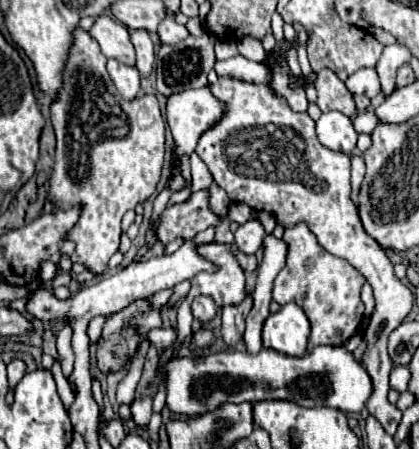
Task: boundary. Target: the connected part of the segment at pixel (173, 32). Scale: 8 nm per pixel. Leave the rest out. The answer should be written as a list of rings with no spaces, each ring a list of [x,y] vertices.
[[[165,19],[165,21],[161,21],[157,33],[159,33],[159,41],[161,41],[161,45],[175,45],[177,41],[183,41],[183,39],[189,35],[189,31],[185,29],[185,25],[175,23],[173,19]]]

